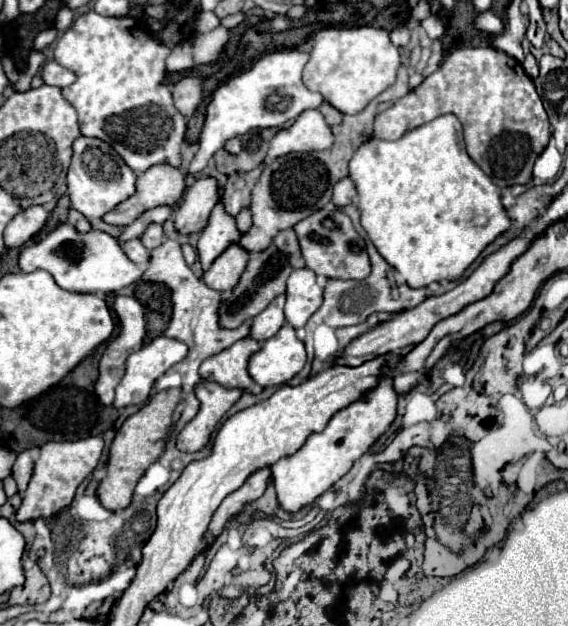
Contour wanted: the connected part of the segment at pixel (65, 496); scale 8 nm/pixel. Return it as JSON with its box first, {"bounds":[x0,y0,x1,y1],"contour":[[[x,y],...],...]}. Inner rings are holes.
{"bounds":[17,436,103,522],"contour":[[[99,436],[75,440],[75,442],[49,442],[41,446],[35,460],[31,482],[25,490],[23,504],[17,510],[17,522],[33,522],[37,518],[49,518],[55,512],[67,508],[73,502],[77,486],[95,470],[103,452],[103,440]]]}

